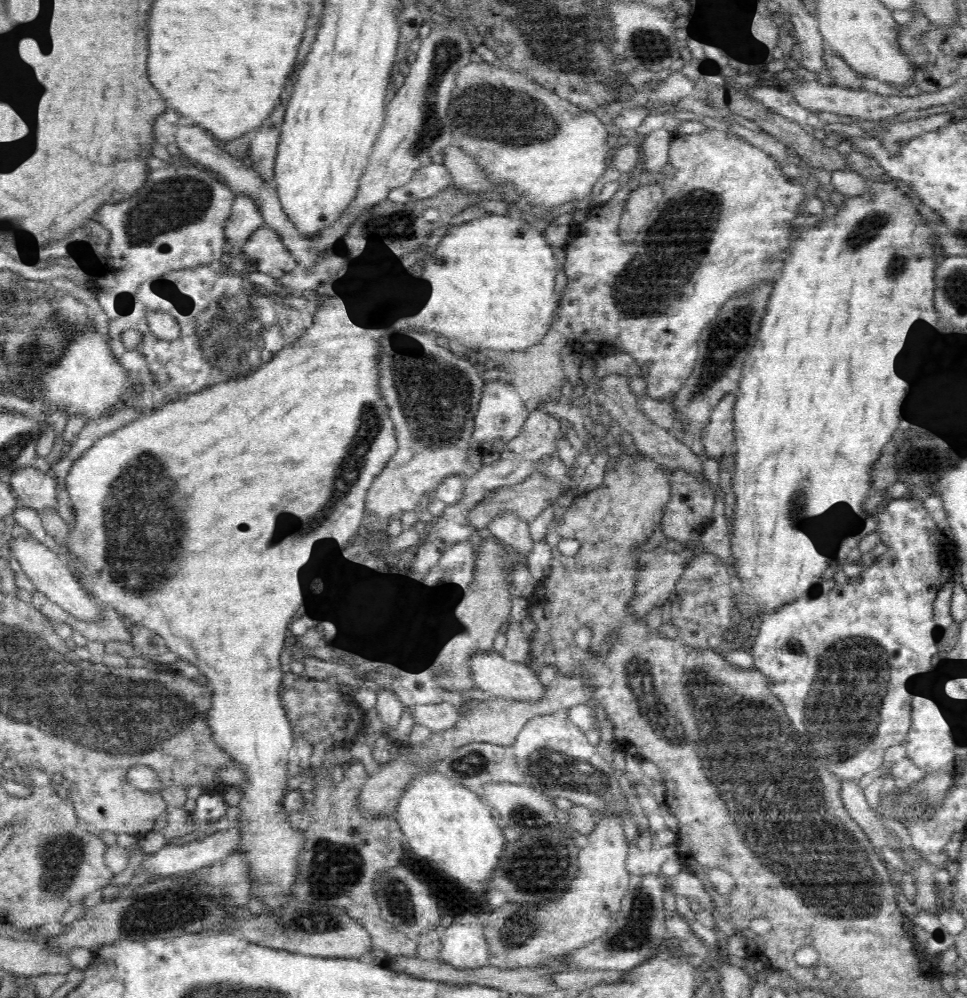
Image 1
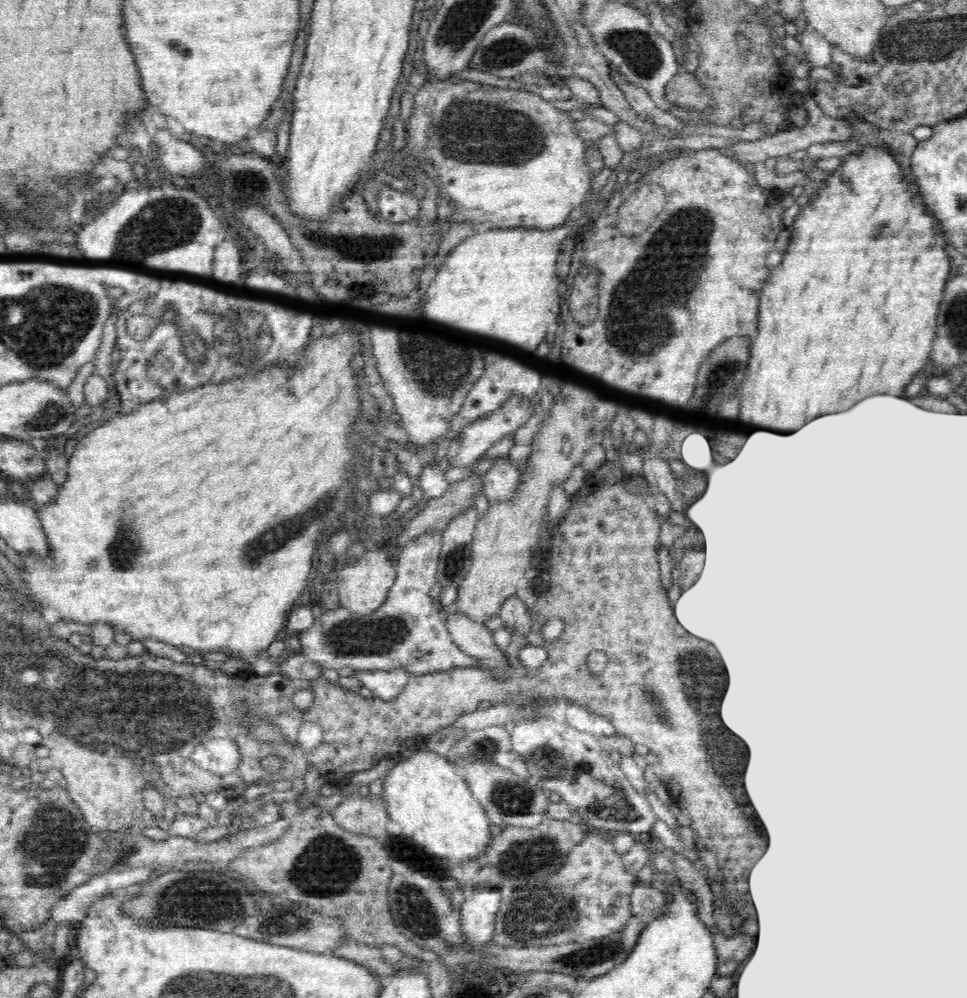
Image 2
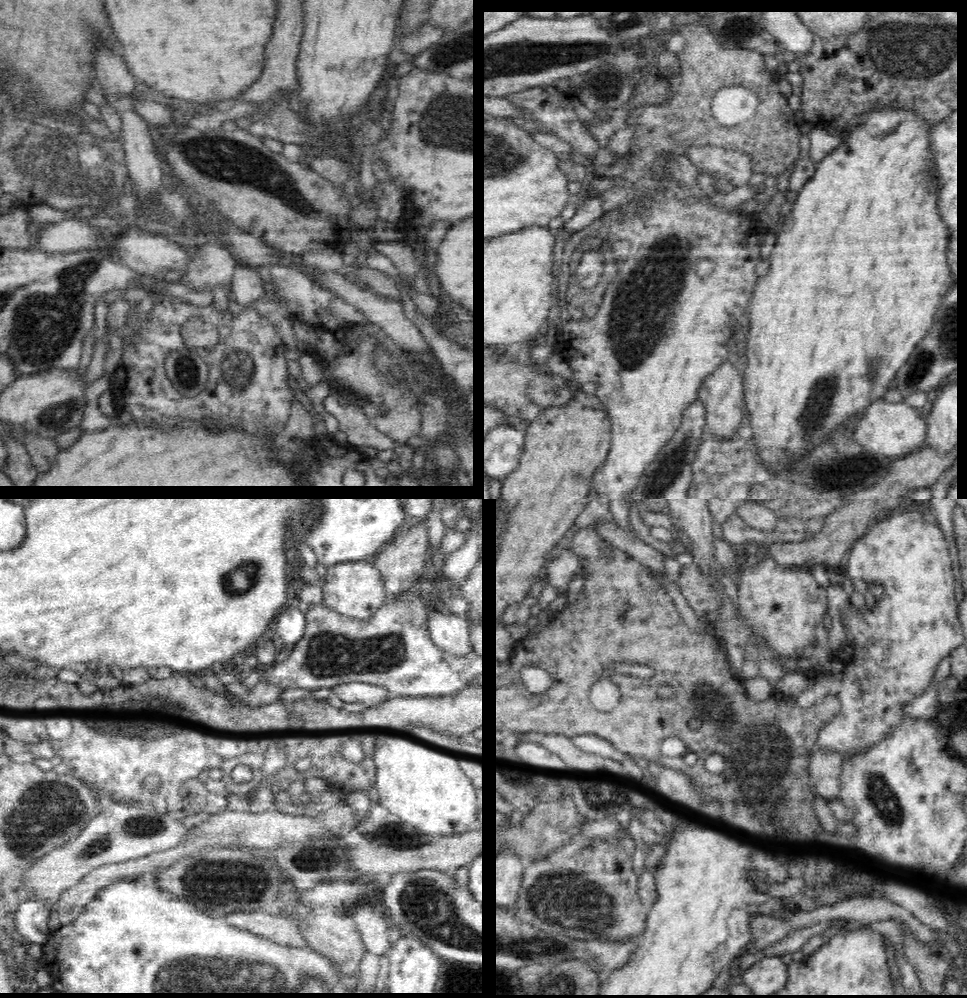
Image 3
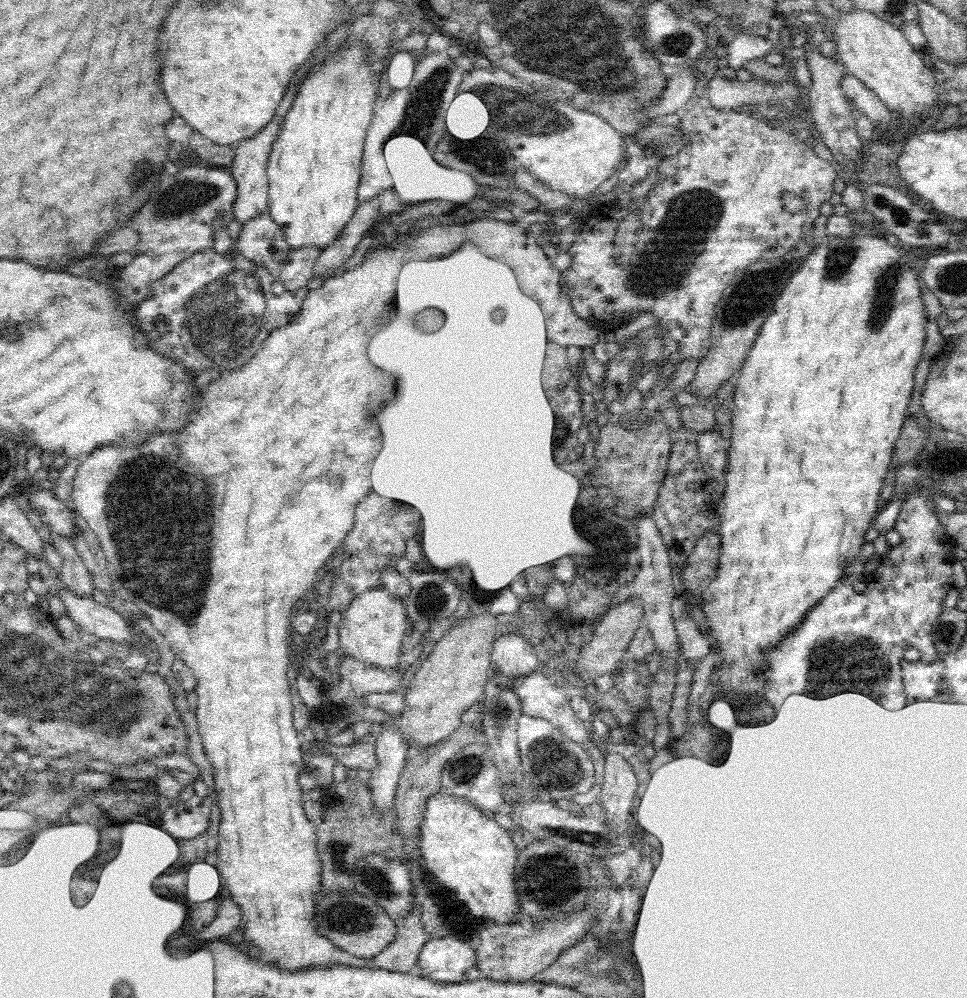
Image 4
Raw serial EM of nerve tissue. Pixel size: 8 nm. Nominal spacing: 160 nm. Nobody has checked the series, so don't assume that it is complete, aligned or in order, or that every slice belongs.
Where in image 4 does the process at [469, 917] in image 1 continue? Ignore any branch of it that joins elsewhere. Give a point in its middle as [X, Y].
[450, 959]

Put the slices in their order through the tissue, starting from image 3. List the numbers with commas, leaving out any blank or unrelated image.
3, 2, 1, 4

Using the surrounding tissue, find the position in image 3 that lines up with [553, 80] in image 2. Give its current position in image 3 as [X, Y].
[543, 89]

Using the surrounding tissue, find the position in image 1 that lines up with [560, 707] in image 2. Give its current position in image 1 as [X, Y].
[558, 715]

